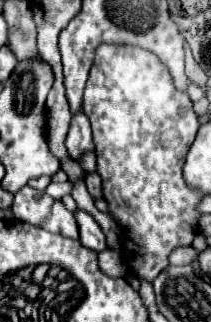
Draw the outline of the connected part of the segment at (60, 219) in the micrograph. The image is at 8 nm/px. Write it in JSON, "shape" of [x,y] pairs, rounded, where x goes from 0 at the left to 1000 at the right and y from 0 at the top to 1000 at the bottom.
{"shape":[[[261,627],[251,640],[251,658],[242,671],[213,683],[204,696],[213,714],[251,720],[251,727],[289,727],[289,733],[318,733],[336,745],[374,745],[374,720],[365,720],[365,689],[355,689],[355,671],[299,640],[299,627]]]}

